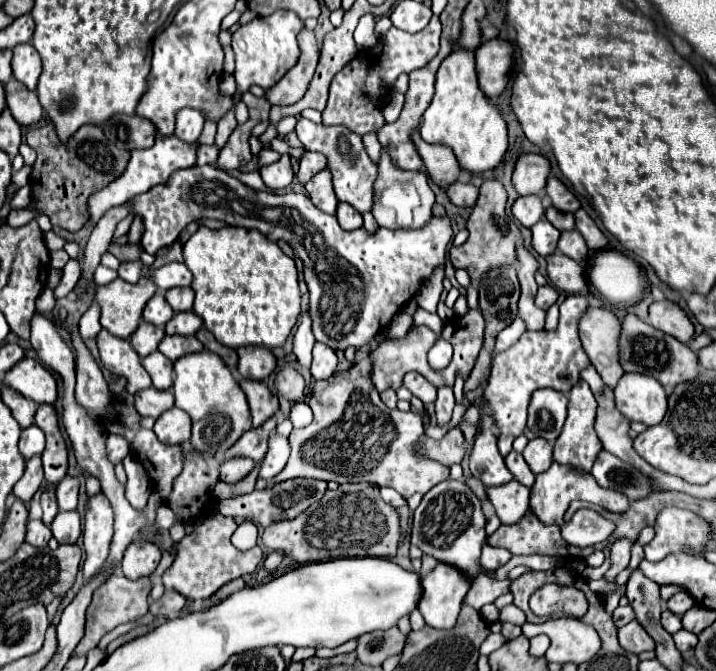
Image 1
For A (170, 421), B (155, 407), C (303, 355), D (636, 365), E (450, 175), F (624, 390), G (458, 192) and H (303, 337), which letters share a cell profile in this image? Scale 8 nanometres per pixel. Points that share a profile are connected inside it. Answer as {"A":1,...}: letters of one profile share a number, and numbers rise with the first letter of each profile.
{"A":1,"B":2,"C":3,"D":4,"E":5,"F":6,"G":7,"H":3}

